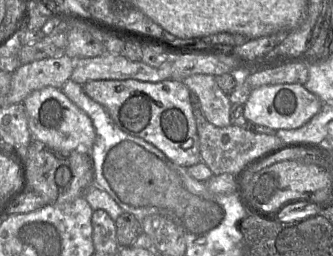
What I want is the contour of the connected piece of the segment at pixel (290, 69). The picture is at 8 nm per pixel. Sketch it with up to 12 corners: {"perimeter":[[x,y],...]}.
{"perimeter":[[292,63],[245,76],[251,88],[301,84],[306,65]]}

